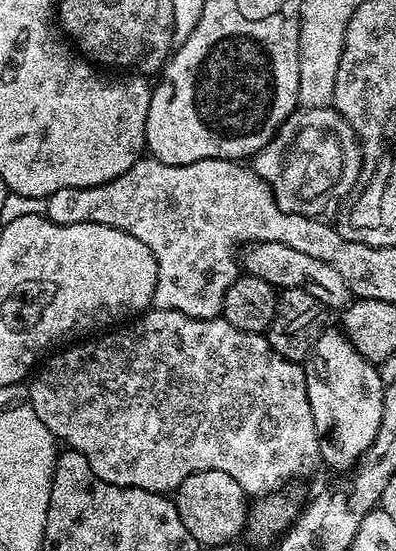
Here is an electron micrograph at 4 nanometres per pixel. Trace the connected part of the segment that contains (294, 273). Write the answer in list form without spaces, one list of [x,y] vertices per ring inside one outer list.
[[[251,243],[245,251],[246,256],[241,256],[240,259],[245,274],[260,277],[275,289],[303,287],[306,291],[312,292],[327,308],[345,309],[350,306],[352,296],[348,281],[344,281],[344,277],[340,277],[340,273],[332,269],[328,261],[320,261],[320,257],[308,257],[308,253],[300,249],[292,249],[279,243]]]

